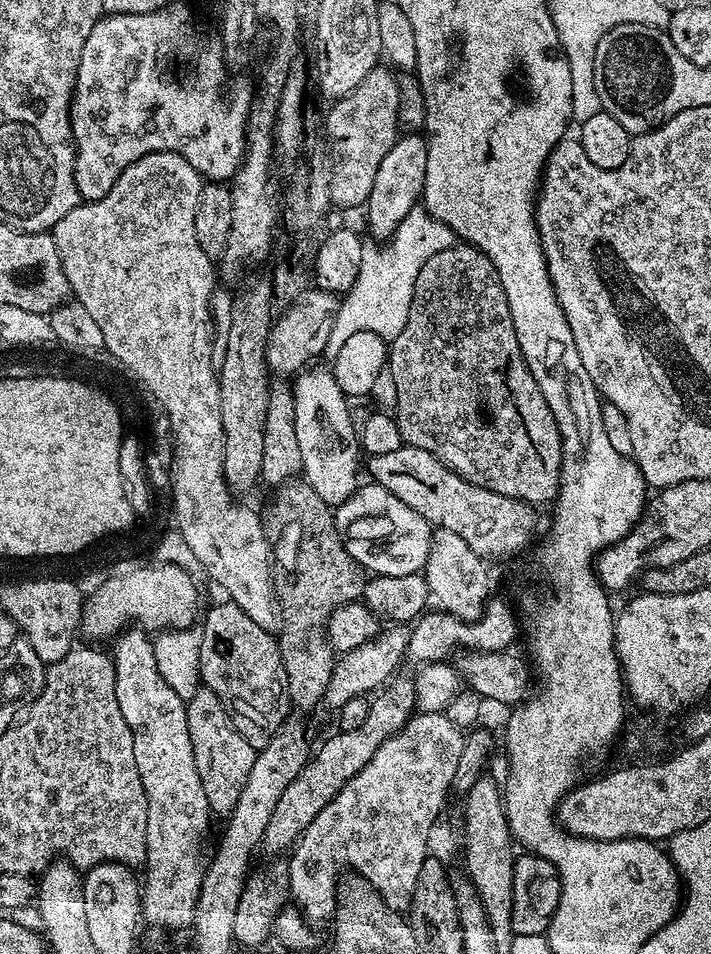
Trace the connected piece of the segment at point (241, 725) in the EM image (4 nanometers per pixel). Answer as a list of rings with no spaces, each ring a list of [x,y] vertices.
[[[234,603],[216,604],[207,612],[208,609],[203,613],[201,627],[200,679],[203,687],[214,690],[214,694],[227,704],[232,725],[252,748],[265,748],[293,711],[277,637],[258,626]]]

